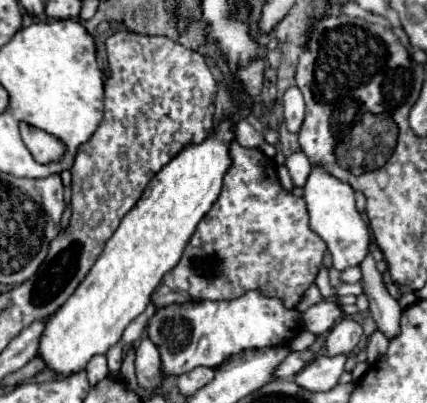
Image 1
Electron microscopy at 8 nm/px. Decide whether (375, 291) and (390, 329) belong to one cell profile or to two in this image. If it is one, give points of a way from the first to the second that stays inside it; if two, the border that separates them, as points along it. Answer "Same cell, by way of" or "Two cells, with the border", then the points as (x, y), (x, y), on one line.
Same cell, by way of (390, 328)

